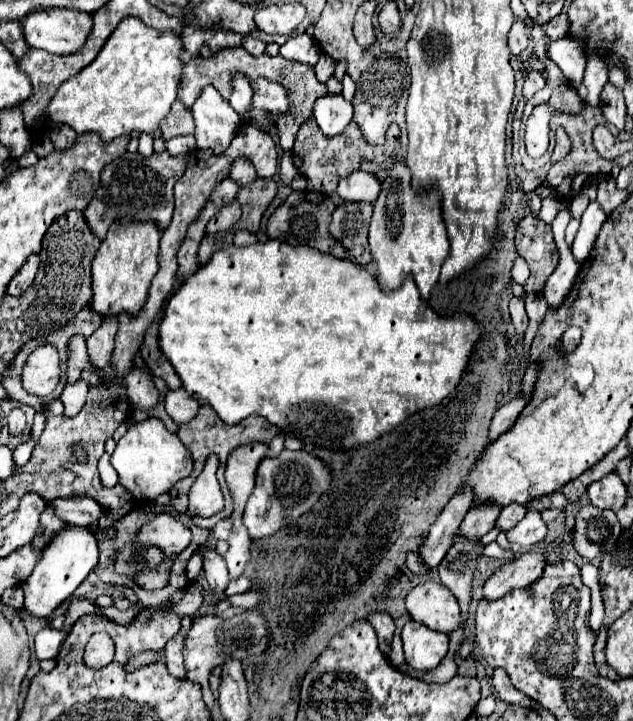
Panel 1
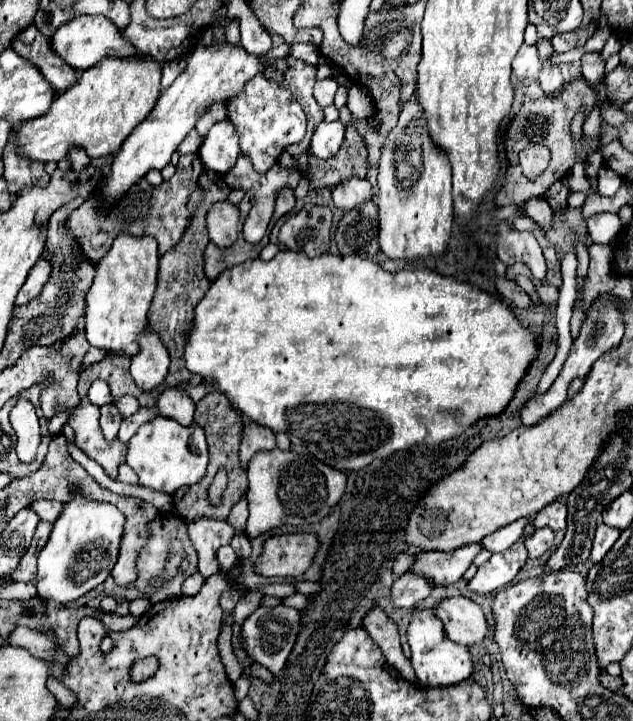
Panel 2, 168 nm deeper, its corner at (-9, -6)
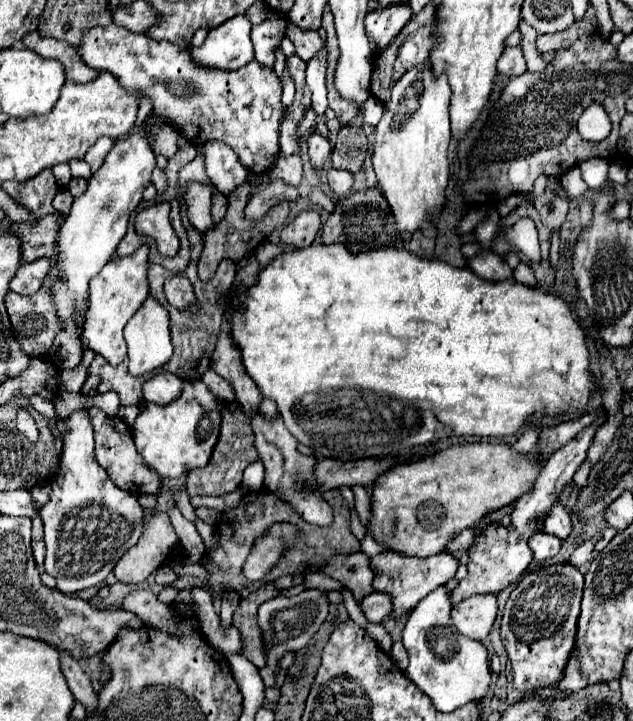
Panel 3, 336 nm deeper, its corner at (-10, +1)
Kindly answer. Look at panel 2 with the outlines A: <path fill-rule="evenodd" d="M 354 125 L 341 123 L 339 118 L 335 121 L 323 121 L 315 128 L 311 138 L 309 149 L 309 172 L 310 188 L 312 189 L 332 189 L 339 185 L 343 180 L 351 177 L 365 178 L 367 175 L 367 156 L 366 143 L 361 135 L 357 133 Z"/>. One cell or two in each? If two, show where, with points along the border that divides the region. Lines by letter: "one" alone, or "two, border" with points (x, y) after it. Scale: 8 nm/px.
A: two, border (348, 126), (338, 150), (330, 157), (319, 158), (309, 153)

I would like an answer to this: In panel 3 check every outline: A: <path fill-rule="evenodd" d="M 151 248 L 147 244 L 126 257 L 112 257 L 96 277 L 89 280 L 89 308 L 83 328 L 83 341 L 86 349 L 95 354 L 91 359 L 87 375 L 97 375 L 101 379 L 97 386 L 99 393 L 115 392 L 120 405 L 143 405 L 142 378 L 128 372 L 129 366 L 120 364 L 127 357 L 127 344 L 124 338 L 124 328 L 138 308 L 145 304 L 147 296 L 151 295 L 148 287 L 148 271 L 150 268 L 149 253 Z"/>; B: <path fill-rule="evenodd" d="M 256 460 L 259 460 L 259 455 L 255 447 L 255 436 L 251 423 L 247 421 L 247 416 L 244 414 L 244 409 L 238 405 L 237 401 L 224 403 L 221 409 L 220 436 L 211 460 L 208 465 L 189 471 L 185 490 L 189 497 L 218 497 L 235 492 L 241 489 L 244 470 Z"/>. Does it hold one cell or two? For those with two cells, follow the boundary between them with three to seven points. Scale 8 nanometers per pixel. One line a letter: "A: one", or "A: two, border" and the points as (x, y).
A: two, border (95, 355), (101, 355), (112, 365), (119, 364)
B: one

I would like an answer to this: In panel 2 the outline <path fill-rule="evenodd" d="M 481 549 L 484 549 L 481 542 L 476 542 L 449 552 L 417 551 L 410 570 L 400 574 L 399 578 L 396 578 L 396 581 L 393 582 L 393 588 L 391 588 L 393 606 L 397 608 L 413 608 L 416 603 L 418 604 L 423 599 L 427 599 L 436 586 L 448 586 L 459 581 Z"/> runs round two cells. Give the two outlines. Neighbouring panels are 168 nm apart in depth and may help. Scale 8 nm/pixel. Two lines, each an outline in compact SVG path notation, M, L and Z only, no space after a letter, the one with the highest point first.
M476 542L449 552L417 551L410 570L430 577L435 586L452 585L462 579L481 549L481 542Z
M409 570L400 574L399 578L393 582L393 588L391 588L392 604L397 608L413 608L416 603L427 599L435 588L435 583L430 577Z

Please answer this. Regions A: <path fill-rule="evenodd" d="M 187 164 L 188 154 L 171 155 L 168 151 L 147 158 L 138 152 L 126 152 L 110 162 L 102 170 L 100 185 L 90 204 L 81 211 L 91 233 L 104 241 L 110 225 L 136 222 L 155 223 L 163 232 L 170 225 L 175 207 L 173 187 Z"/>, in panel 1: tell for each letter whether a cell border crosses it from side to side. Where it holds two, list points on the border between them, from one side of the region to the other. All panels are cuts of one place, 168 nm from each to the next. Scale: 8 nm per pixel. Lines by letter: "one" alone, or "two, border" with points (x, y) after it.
A: one

